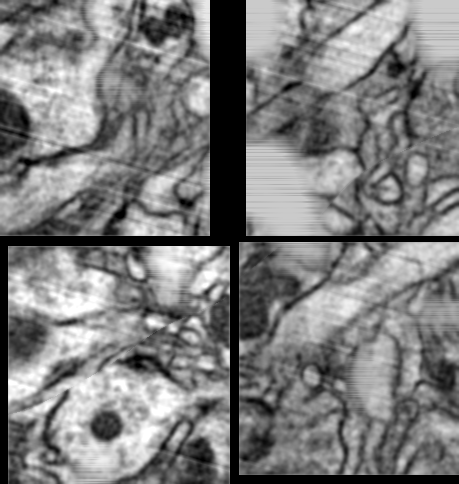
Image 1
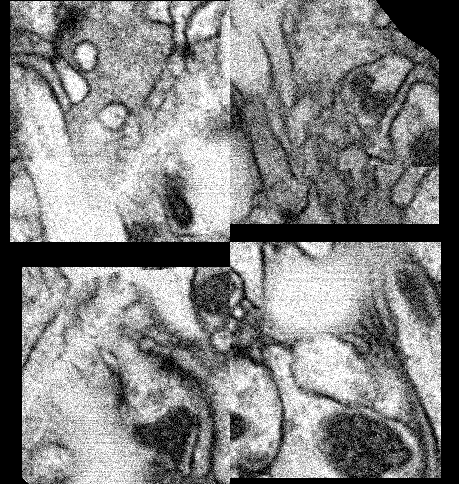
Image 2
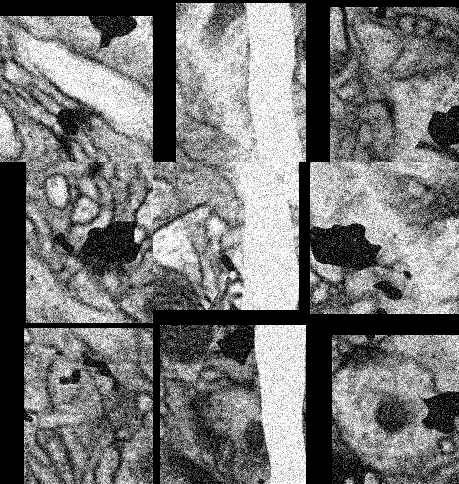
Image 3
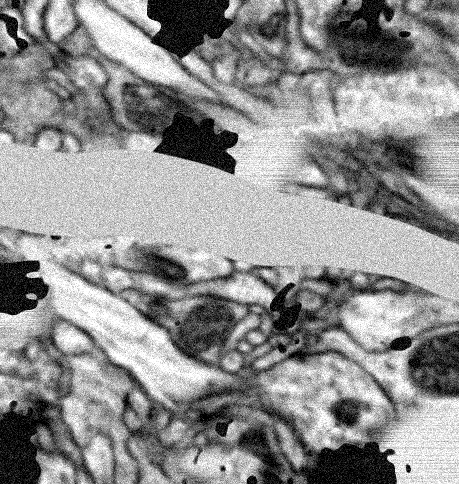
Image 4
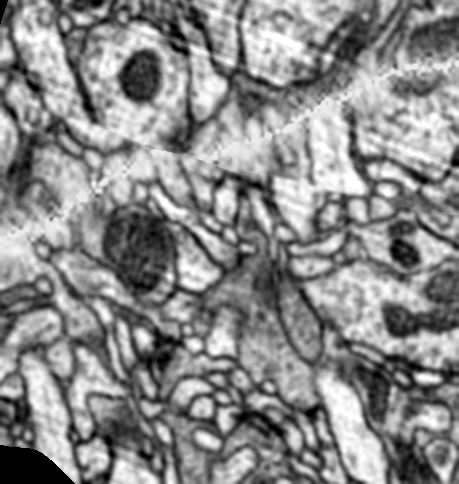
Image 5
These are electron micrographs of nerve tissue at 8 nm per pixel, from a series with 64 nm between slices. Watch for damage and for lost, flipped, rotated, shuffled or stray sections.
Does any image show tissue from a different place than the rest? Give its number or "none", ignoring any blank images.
none

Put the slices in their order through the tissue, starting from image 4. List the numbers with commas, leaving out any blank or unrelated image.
4, 2, 1, 3, 5

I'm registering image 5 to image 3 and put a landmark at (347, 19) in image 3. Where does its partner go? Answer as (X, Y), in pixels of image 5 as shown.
(446, 236)

